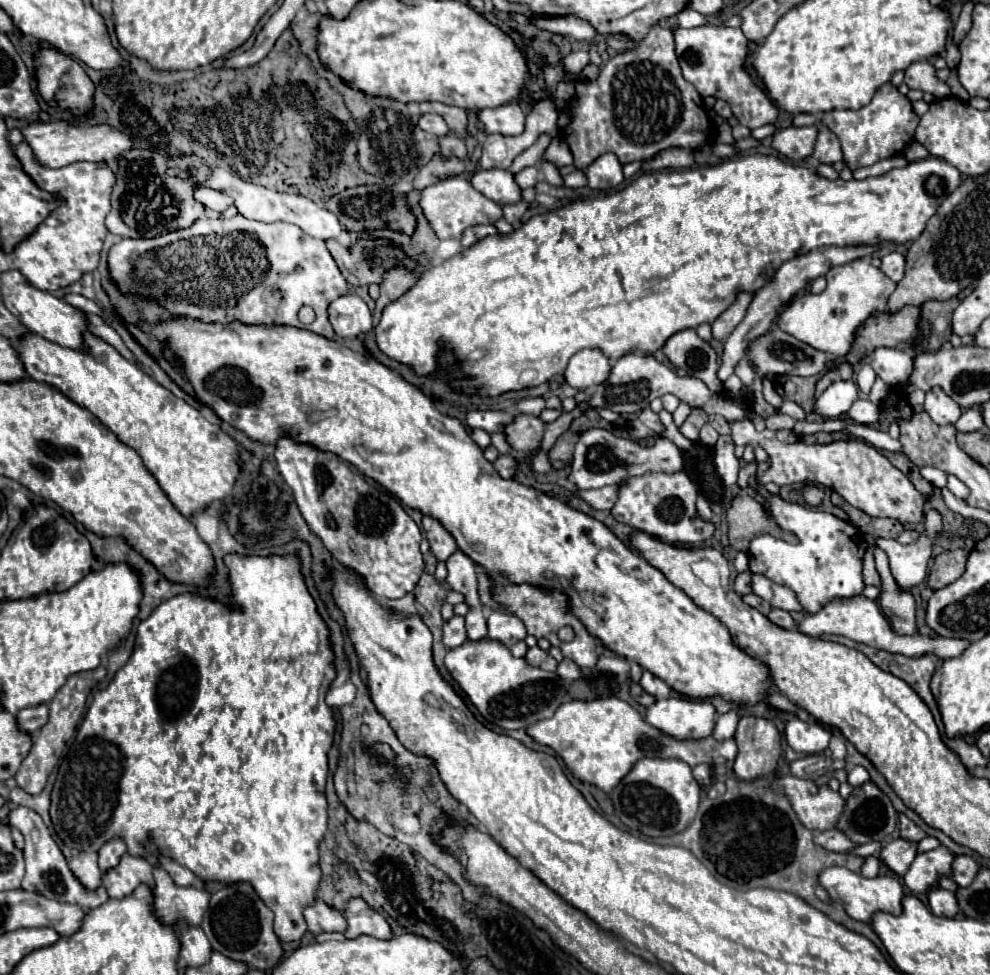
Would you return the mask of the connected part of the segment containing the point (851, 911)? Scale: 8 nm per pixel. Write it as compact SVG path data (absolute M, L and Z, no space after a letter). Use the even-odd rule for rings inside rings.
M830 866L824 868L818 874L818 882L820 886L828 892L828 896L836 902L836 896L842 900L844 910L848 912L850 918L858 920L858 922L870 922L870 916L874 912L900 912L902 910L902 896L904 896L904 888L898 880L888 878L888 876L876 876L876 878L864 878L848 868L842 866Z

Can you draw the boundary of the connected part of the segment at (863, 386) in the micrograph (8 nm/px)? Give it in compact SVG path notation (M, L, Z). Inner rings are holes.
M862 364L860 372L858 372L858 378L856 378L858 388L860 388L864 394L868 394L868 392L870 392L870 388L872 388L872 384L874 384L874 380L876 380L876 374L874 374L872 366Z

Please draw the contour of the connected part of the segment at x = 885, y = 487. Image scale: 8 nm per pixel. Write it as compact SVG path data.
M750 420L728 422L732 430L732 440L736 444L752 444L762 446L772 458L770 468L758 478L758 484L764 486L774 482L778 486L784 484L820 484L834 492L838 492L848 504L860 508L868 516L888 516L898 520L900 524L918 524L924 518L924 496L914 488L910 478L900 472L896 466L888 462L876 448L860 440L838 440L832 444L782 444L776 440L774 432L766 428L764 432L756 432Z

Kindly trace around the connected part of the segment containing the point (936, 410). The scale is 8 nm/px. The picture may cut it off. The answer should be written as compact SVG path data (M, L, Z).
M932 388L926 392L924 410L936 424L954 424L962 414L960 406L948 394L944 394L942 388Z

